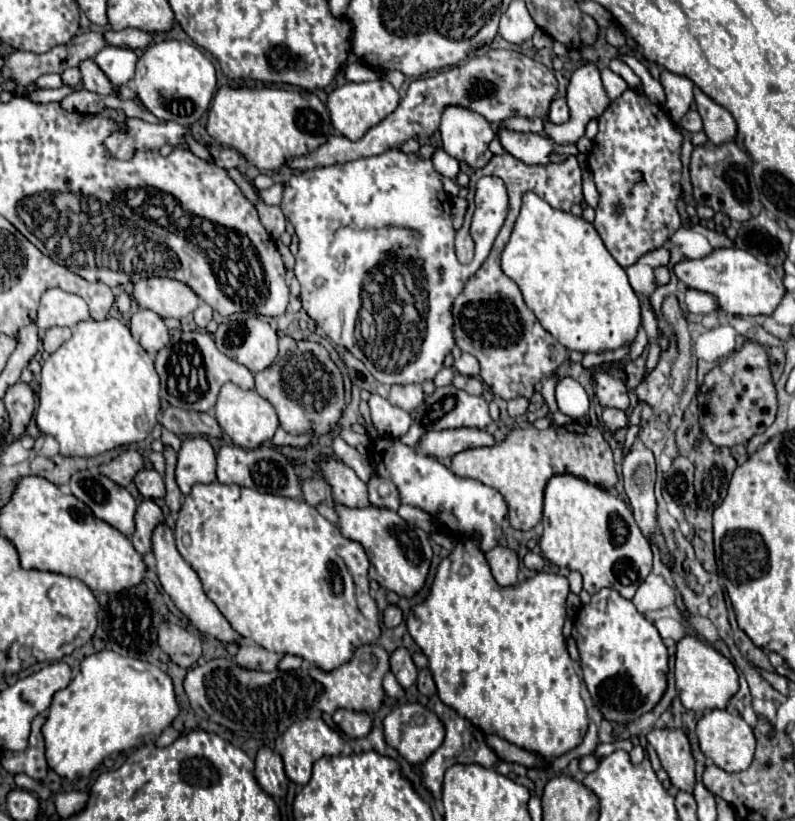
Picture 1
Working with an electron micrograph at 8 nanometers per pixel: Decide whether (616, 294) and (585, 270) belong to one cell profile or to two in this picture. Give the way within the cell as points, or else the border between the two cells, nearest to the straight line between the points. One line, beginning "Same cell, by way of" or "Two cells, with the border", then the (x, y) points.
Same cell, by way of (605, 292)

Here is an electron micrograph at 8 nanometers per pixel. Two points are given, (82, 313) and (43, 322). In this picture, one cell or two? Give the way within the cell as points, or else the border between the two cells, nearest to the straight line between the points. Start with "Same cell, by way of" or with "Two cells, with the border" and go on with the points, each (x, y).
Same cell, by way of (59, 308)

